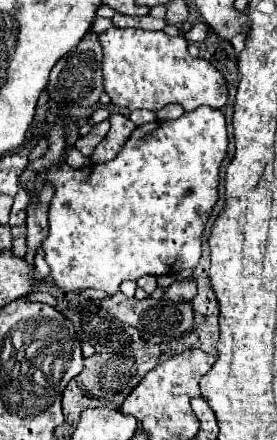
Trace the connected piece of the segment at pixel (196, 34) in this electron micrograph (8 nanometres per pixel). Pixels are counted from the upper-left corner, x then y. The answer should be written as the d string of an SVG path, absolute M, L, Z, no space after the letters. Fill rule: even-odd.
M195 23L195 25L191 27L191 31L187 31L183 37L185 37L187 41L203 41L203 39L207 37L207 27L205 27L203 23Z

